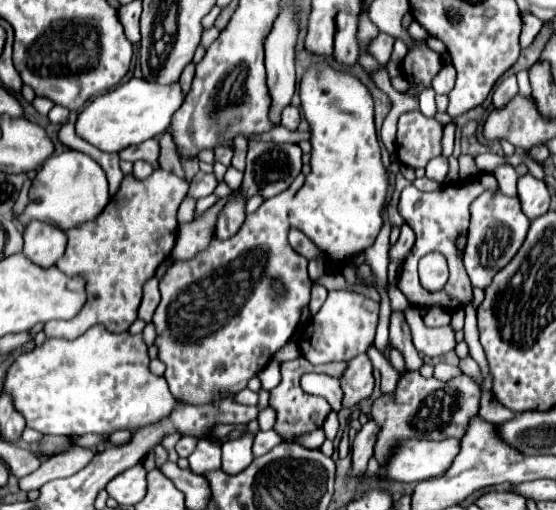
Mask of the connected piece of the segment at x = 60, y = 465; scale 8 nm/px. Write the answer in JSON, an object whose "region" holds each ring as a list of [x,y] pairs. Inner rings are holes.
{"region":[[[72,446],[72,448],[64,450],[64,454],[56,454],[56,456],[48,458],[48,460],[44,460],[42,466],[38,470],[34,470],[32,474],[20,478],[20,488],[24,492],[38,490],[42,484],[46,484],[50,480],[68,478],[68,476],[76,474],[78,470],[82,470],[92,458],[94,458],[92,450]]]}

